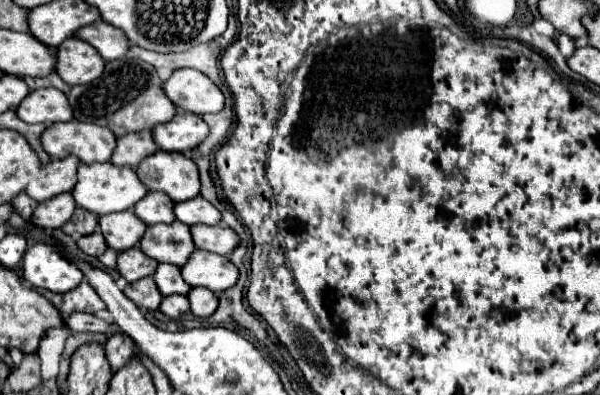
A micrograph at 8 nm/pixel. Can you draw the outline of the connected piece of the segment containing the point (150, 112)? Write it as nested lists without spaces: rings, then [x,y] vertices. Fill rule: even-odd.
[[[117,59],[105,65],[105,71],[99,79],[89,85],[75,85],[69,93],[69,103],[77,121],[97,123],[109,127],[115,137],[123,137],[133,131],[153,129],[159,123],[171,121],[177,113],[177,107],[163,91],[163,81],[157,75],[155,67],[141,59]]]

